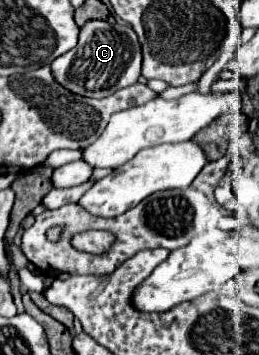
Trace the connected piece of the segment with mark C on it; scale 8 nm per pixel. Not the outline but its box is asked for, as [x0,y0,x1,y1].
[52,20,140,98]

